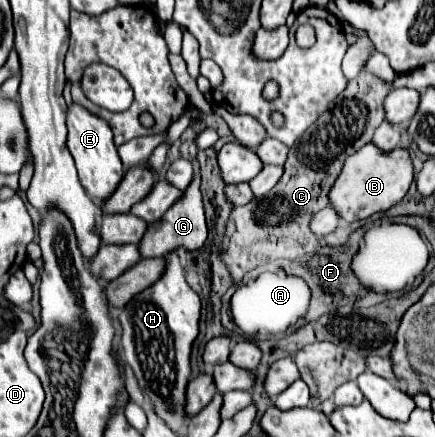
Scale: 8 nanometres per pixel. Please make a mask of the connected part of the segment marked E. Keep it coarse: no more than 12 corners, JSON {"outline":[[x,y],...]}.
{"outline":[[77,103],[67,147],[91,199],[125,177],[111,127]]}

